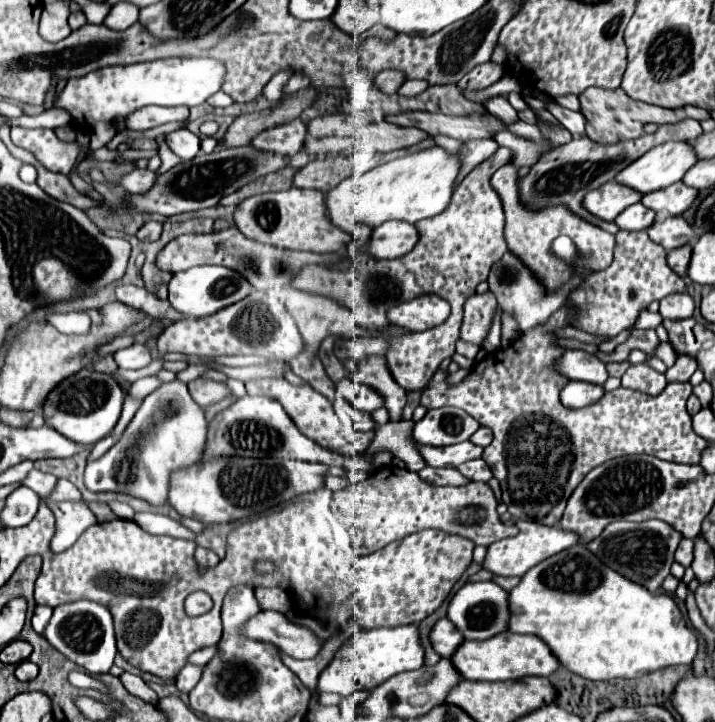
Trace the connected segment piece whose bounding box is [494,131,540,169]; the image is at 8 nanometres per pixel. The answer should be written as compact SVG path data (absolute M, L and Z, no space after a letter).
M508 131L504 133L498 133L494 137L498 141L500 147L508 147L512 151L512 157L510 157L510 163L516 165L516 167L528 167L532 165L532 161L536 161L536 157L540 155L540 147L532 141L524 141L522 137L516 137Z

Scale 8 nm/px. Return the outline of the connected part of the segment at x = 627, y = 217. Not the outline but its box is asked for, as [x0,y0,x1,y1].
[616,203,654,231]

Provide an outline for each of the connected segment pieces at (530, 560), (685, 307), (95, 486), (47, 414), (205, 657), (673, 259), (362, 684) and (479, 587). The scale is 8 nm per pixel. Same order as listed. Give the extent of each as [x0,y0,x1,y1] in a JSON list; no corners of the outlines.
[[482,520,576,577],[659,293,694,319],[84,379,206,507],[42,369,124,445],[190,645,218,665],[668,245,692,275],[318,627,424,695],[448,581,508,639]]

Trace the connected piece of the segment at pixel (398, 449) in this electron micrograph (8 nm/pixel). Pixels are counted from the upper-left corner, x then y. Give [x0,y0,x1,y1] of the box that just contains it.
[372,421,426,471]

